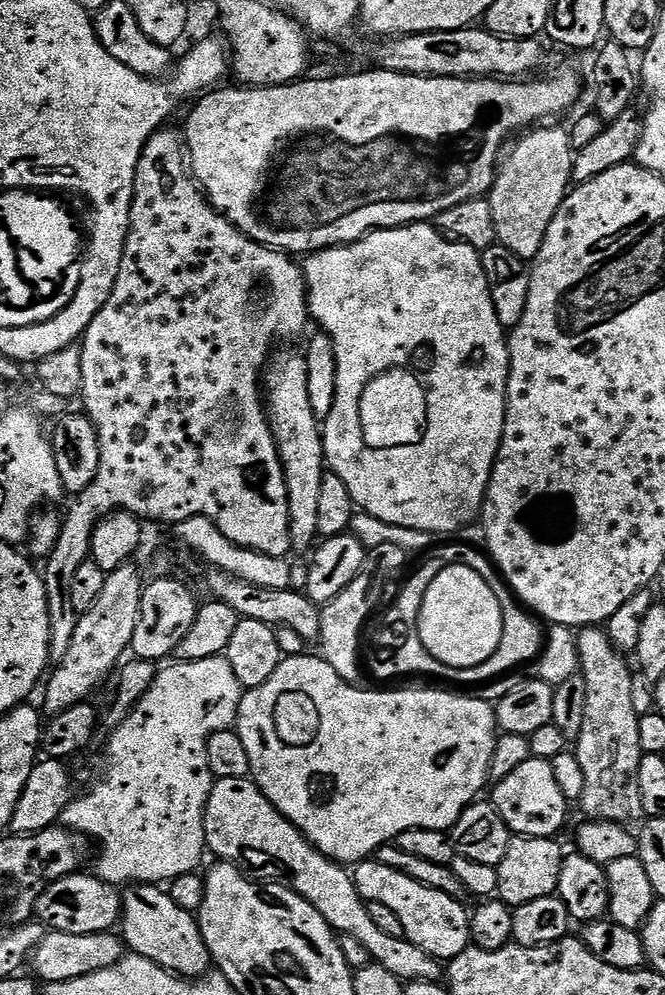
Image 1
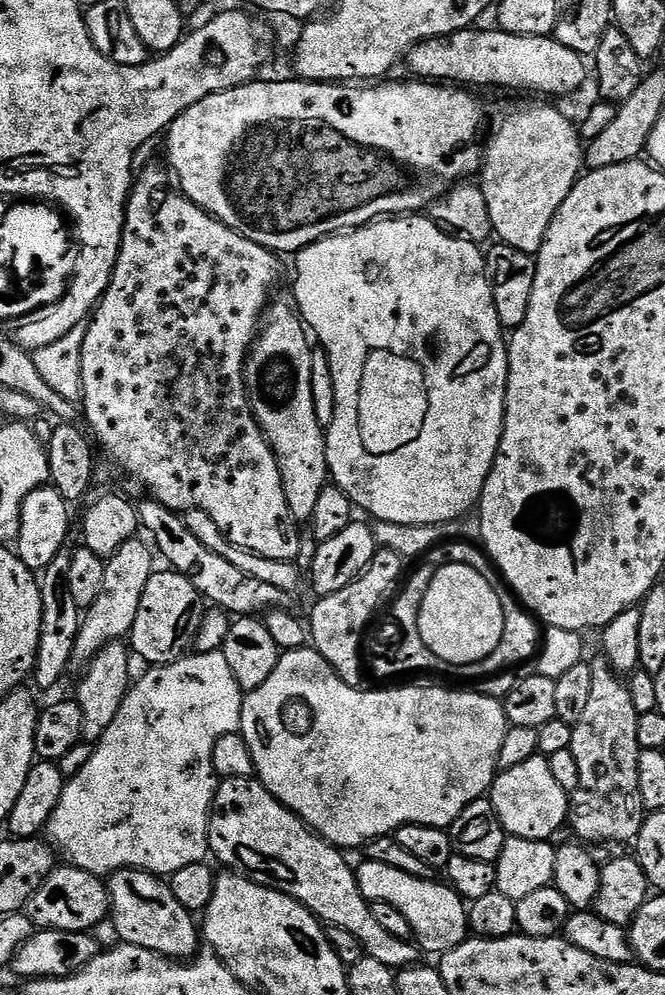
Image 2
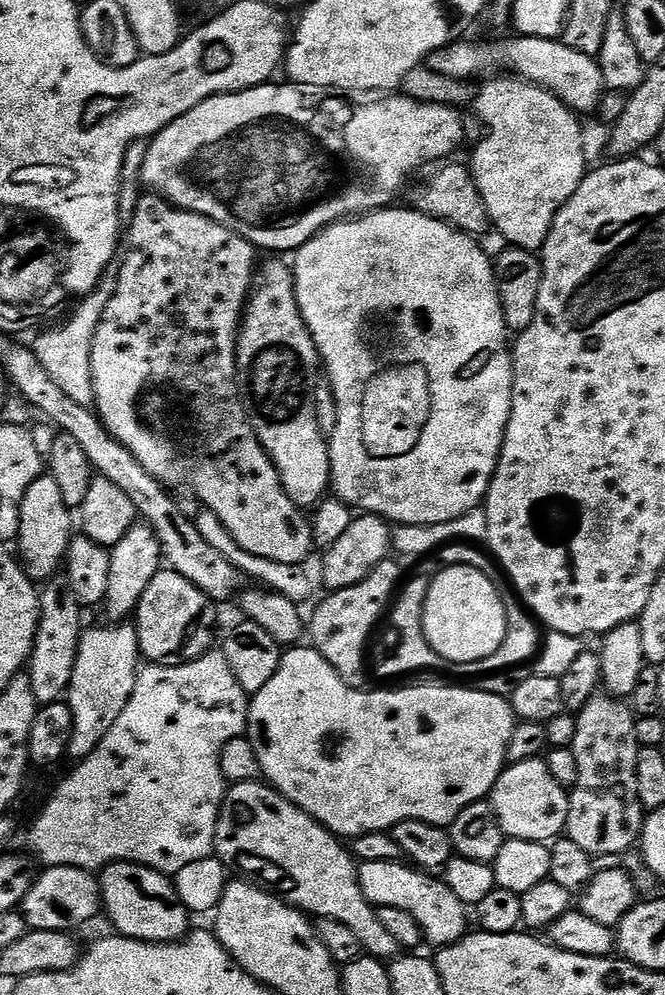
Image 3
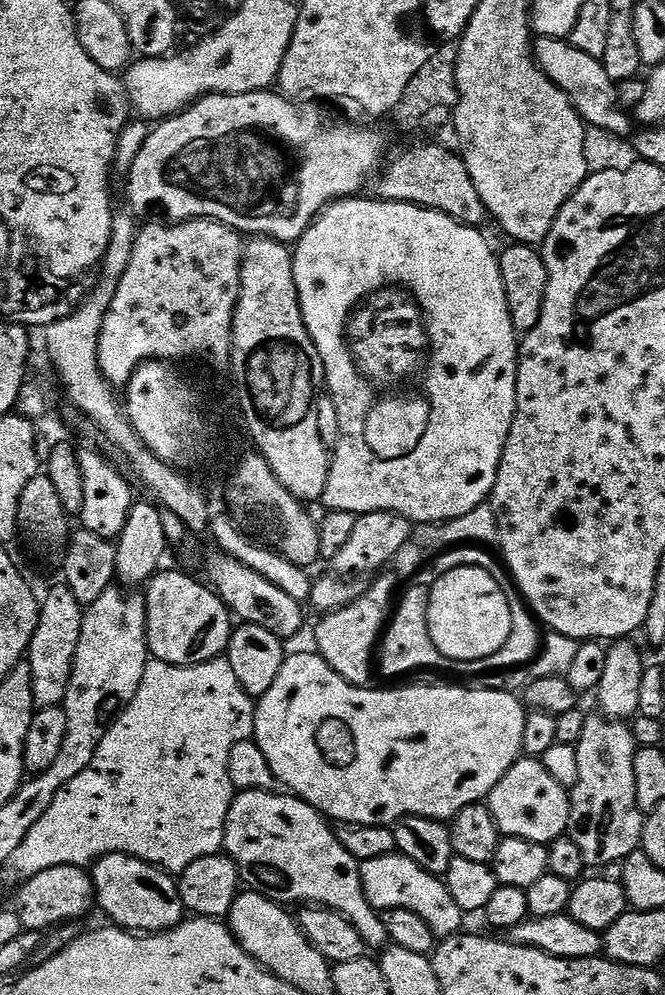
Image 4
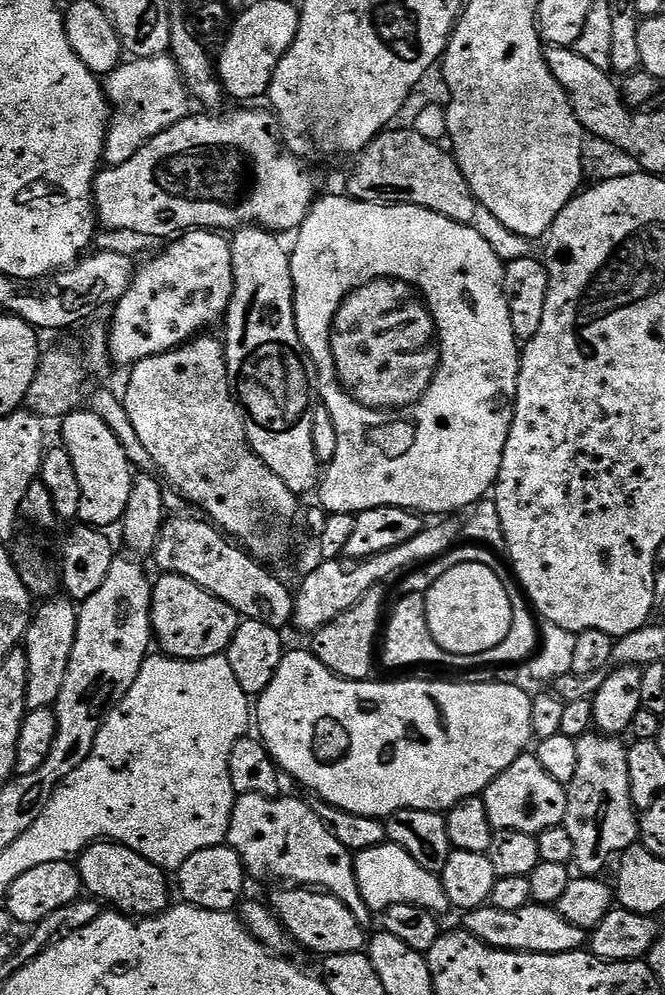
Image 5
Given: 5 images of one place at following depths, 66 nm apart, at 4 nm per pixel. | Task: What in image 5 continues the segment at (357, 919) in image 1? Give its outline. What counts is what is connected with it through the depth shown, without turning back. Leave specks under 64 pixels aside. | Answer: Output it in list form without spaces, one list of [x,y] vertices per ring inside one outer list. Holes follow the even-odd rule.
[[[258,794],[239,797],[232,811],[232,824],[228,828],[227,847],[239,854],[244,871],[256,880],[273,876],[284,886],[299,886],[329,892],[338,898],[363,925],[369,923],[370,910],[358,890],[356,861],[342,842],[312,812],[311,803],[300,800],[269,798]]]

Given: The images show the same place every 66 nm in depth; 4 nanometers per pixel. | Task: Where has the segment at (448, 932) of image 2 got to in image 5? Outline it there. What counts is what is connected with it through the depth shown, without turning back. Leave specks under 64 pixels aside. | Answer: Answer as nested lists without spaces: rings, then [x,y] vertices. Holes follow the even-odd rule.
[[[385,842],[370,850],[362,850],[355,853],[356,877],[358,878],[358,890],[366,902],[366,906],[373,913],[382,914],[388,908],[399,904],[409,904],[425,908],[437,914],[449,911],[448,895],[442,886],[439,875],[430,870],[422,870],[402,846],[391,842]]]

